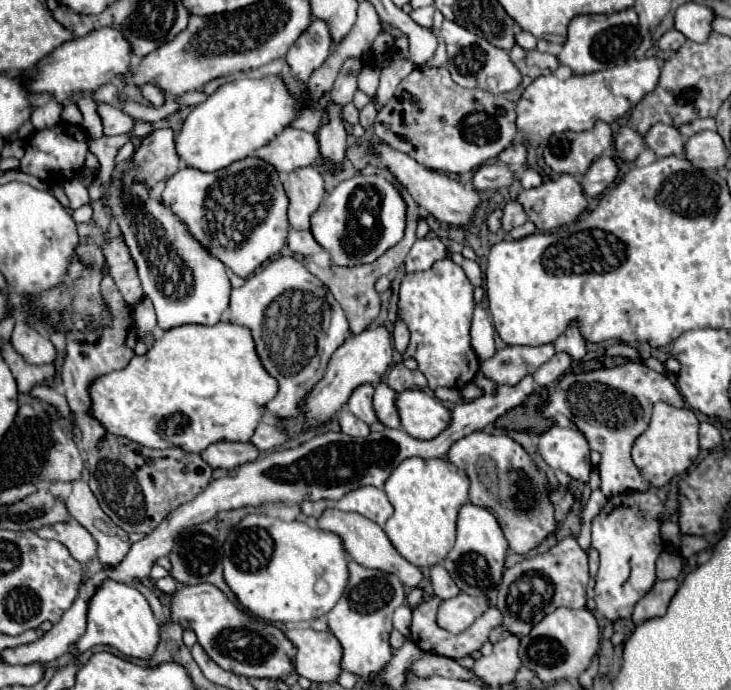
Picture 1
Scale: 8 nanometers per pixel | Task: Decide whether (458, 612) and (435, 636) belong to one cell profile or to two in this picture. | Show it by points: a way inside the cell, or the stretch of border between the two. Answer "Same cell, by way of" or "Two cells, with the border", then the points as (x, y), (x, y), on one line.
Two cells, with the border (442, 600), (437, 609), (437, 625), (441, 629), (445, 629), (445, 631), (455, 635), (461, 634), (471, 627), (492, 604)

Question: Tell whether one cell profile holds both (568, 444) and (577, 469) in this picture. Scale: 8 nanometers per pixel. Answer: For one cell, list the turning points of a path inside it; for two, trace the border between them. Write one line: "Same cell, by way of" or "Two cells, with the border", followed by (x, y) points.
Same cell, by way of (575, 469)

